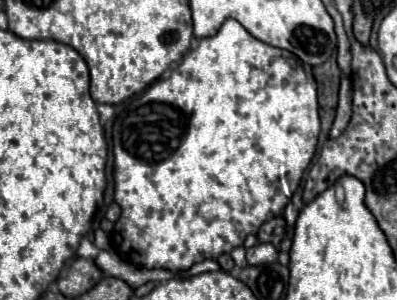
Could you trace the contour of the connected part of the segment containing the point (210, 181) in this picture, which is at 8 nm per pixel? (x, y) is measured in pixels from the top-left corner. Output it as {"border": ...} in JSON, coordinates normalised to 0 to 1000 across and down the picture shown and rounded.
{"border":[[[569,63],[544,117],[504,130],[499,157],[489,170],[474,170],[433,237],[423,237],[408,263],[388,270],[363,310],[332,323],[317,343],[312,383],[292,403],[282,443],[287,603],[292,603],[287,663],[307,690],[307,717],[282,770],[292,837],[307,857],[327,863],[332,877],[353,883],[358,870],[358,883],[373,897],[428,897],[428,903],[458,903],[514,863],[549,863],[559,843],[579,843],[584,830],[605,823],[625,783],[645,783],[645,770],[670,737],[700,723],[715,703],[796,510],[801,450],[806,450],[806,390],[801,390],[796,270],[786,250],[771,250],[771,237],[761,230],[761,203],[741,190],[730,170],[640,130],[630,110],[620,110],[620,97],[599,70]]]}

